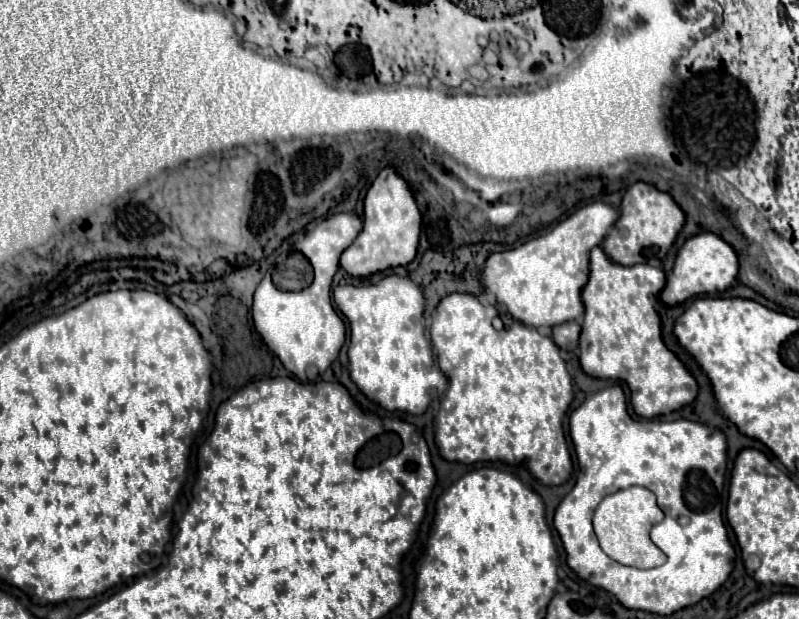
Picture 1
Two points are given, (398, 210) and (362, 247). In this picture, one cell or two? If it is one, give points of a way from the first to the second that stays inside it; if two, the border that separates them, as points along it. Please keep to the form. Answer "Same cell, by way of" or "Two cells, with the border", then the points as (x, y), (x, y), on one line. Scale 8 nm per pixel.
Same cell, by way of (380, 227)

